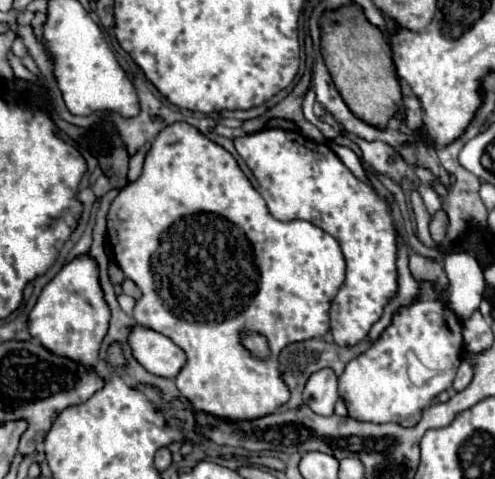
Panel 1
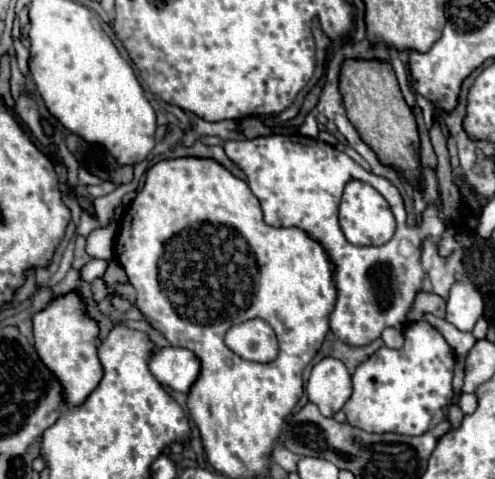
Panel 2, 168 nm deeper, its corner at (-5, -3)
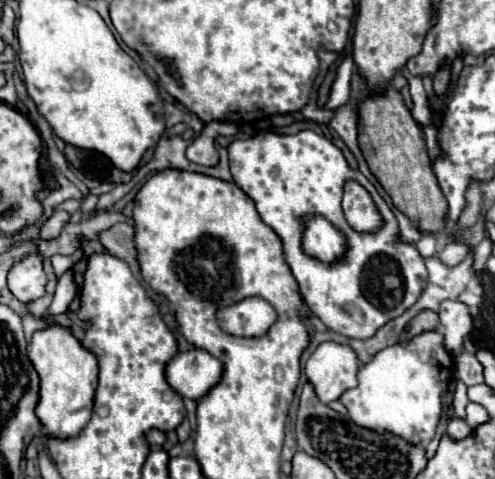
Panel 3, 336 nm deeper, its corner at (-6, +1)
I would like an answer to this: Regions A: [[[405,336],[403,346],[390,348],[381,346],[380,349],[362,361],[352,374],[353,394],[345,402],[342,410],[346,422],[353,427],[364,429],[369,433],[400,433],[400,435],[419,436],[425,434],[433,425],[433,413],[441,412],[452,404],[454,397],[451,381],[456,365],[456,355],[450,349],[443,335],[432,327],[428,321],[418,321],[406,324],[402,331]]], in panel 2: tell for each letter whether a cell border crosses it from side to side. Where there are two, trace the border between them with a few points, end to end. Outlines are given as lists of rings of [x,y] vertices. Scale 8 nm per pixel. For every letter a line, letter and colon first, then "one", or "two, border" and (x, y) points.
A: one

